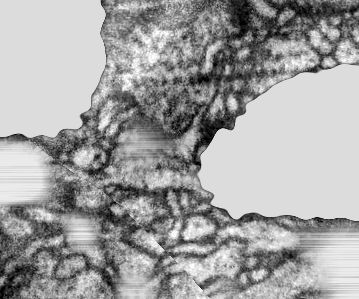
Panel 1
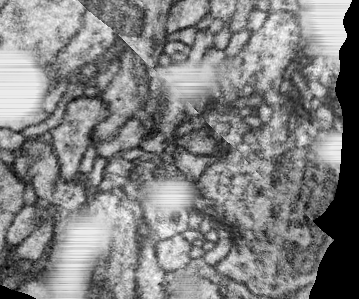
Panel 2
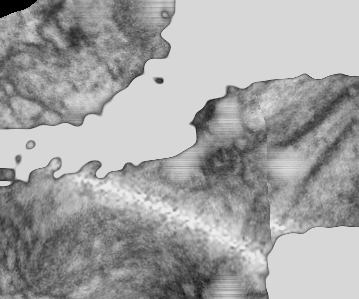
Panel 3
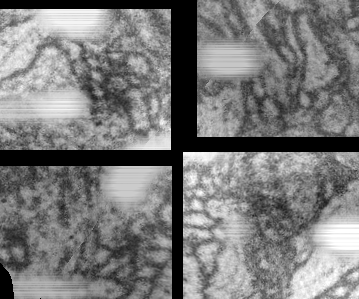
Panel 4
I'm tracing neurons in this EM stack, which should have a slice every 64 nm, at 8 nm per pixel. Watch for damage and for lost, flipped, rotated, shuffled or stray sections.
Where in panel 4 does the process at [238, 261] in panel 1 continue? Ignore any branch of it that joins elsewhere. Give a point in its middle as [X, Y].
[320, 71]

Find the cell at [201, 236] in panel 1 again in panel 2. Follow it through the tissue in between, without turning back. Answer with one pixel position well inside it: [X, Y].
[129, 136]

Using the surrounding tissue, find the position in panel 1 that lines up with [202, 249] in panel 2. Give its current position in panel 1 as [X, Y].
[99, 132]

